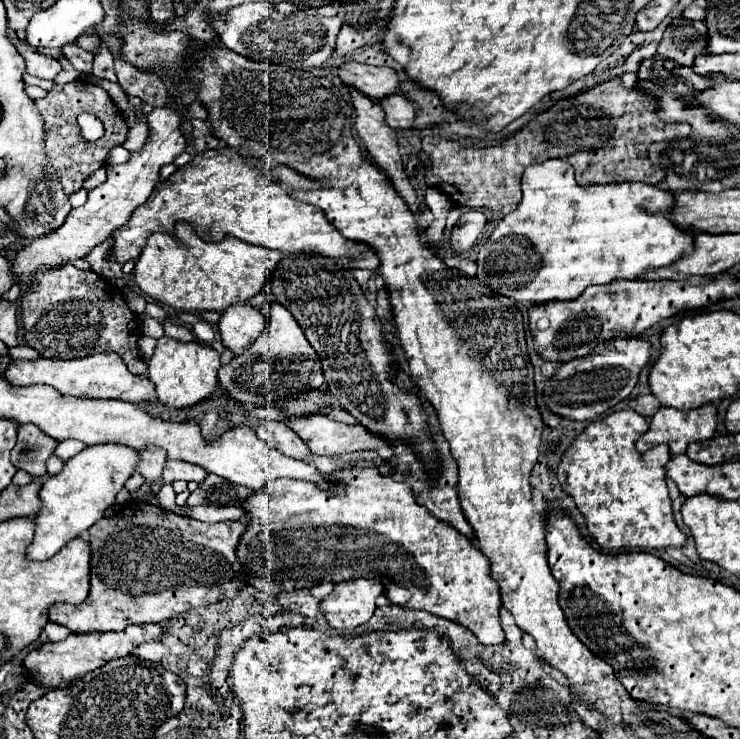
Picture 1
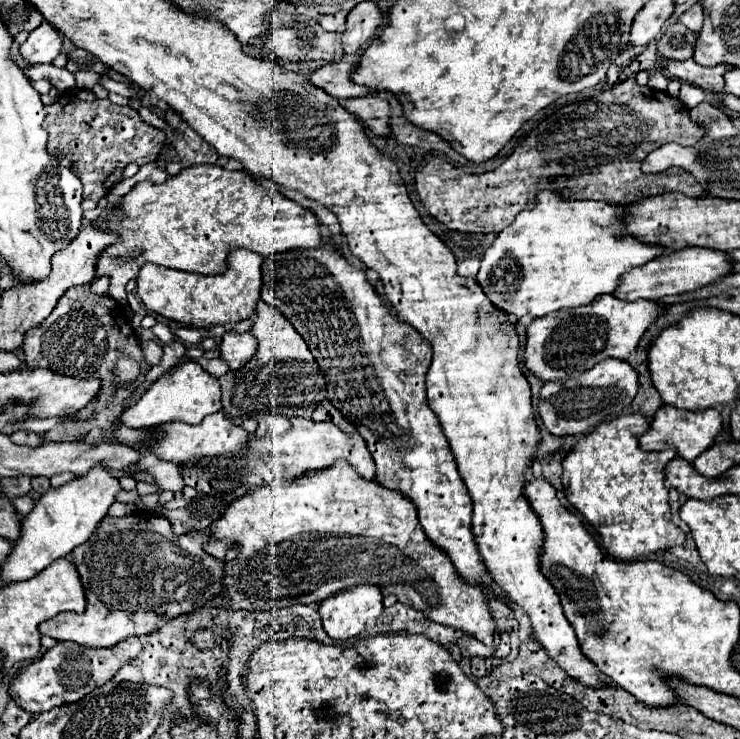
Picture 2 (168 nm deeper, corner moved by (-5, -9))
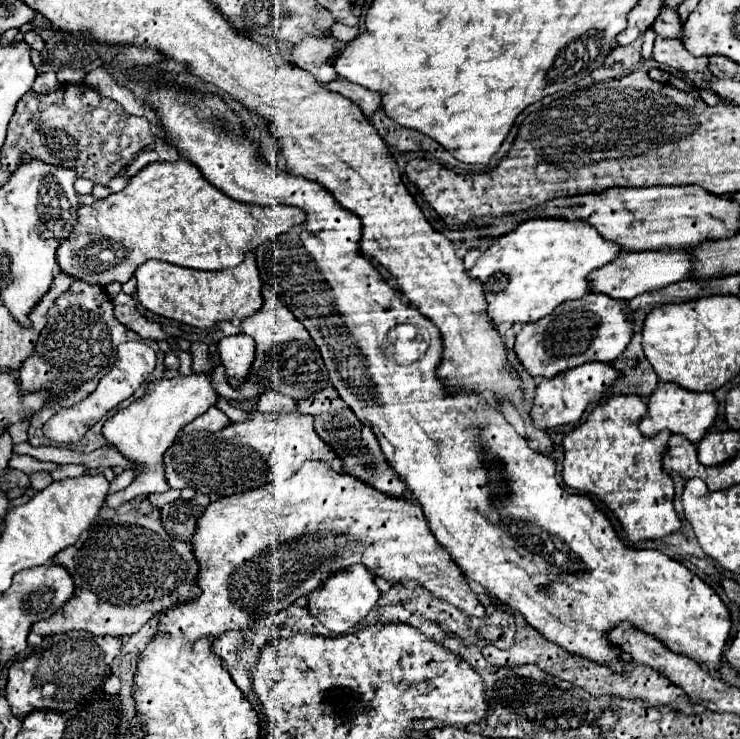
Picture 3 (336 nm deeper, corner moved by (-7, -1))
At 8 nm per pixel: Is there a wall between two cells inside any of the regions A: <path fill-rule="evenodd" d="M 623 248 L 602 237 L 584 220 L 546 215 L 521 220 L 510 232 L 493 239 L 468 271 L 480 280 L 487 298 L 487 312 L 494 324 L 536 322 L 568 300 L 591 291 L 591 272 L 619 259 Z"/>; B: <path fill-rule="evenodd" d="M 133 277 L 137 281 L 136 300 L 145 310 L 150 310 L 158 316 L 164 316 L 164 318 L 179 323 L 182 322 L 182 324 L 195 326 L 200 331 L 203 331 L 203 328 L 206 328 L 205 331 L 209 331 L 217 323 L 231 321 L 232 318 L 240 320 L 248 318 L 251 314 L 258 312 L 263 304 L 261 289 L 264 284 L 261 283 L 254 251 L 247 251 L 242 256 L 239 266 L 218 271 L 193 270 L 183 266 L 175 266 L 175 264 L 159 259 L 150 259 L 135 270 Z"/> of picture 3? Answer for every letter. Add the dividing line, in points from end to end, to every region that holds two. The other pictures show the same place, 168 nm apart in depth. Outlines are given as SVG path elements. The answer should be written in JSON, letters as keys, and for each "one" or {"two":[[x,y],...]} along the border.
{"A":"one","B":"one"}

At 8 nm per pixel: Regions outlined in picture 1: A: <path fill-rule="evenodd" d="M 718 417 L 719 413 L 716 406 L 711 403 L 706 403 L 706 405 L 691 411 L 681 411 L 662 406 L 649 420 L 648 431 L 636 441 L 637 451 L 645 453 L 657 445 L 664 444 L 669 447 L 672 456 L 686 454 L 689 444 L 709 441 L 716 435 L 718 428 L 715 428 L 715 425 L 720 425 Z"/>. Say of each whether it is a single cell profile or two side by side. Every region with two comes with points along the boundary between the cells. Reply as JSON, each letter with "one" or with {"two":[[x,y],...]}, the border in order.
{"A":"one"}

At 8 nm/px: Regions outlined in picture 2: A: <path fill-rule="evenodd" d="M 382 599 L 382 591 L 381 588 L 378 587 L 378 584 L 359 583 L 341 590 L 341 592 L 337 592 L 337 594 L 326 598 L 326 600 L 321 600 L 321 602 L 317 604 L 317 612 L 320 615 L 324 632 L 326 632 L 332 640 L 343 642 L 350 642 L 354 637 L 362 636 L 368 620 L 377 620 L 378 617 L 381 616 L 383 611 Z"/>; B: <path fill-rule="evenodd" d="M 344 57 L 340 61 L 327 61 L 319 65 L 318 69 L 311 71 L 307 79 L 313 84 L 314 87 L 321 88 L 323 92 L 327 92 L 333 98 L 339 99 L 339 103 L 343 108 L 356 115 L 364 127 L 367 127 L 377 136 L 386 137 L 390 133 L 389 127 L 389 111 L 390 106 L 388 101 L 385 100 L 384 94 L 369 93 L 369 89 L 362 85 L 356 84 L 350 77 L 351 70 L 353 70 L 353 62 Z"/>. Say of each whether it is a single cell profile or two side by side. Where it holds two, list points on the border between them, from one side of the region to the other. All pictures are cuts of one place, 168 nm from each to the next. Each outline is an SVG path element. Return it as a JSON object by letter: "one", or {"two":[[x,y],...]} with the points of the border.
{"A":"one","B":{"two":[[368,93],[353,97],[339,99]]}}

